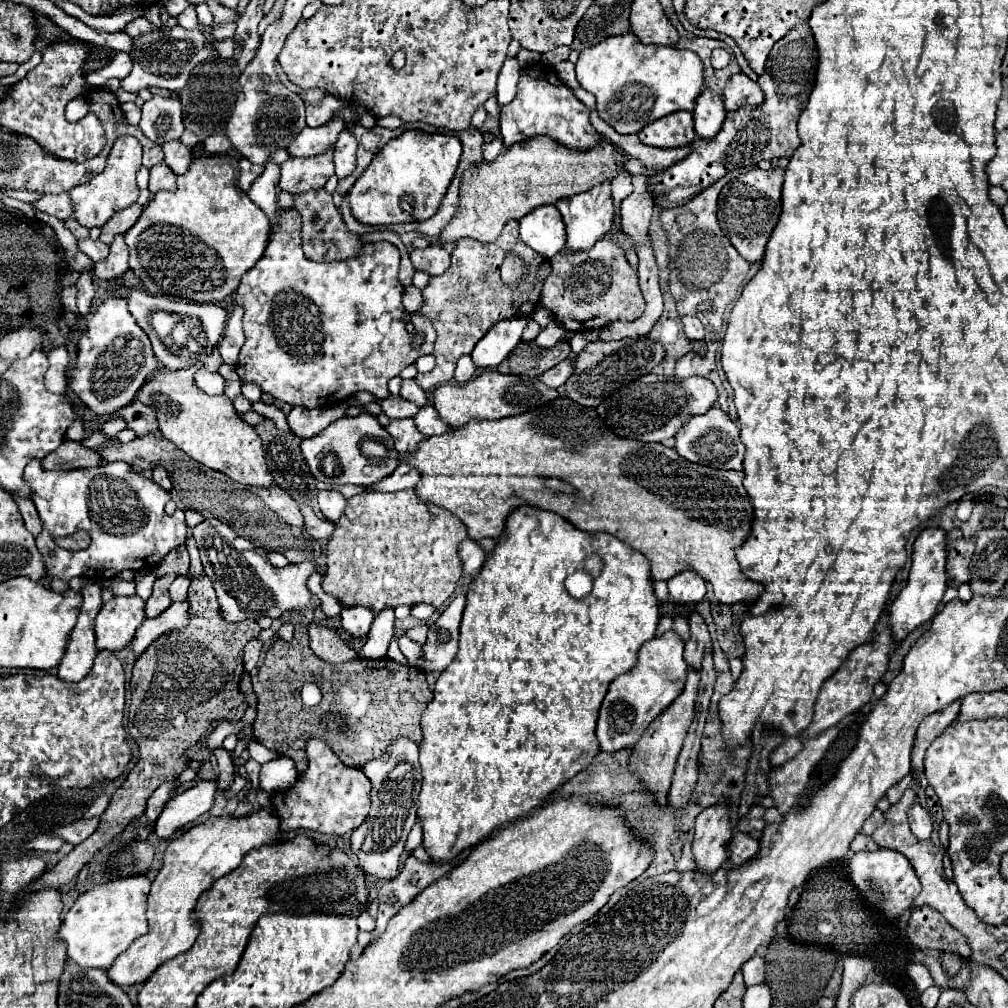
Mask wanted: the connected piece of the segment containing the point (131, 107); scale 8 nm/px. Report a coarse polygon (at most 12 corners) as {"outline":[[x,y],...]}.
{"outline":[[134,102],[121,105],[126,121],[137,126],[141,109]]}

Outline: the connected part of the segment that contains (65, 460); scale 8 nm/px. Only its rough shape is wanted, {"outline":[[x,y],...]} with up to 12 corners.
{"outline":[[64,440],[42,460],[46,470],[88,468],[104,460],[82,442]]}

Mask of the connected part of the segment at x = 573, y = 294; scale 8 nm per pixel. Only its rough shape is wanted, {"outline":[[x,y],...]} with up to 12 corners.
{"outline":[[610,240],[550,259],[540,304],[566,330],[644,312]]}

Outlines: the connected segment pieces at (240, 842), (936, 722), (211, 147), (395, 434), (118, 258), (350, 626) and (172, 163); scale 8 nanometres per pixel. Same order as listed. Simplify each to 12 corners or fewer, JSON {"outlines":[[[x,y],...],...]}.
{"outlines":[[[272,808],[174,838],[148,896],[150,930],[108,978],[142,984],[198,936],[198,896],[250,850],[280,844]],[[960,702],[924,718],[912,746],[912,770],[922,770],[930,742],[960,712]],[[212,134],[204,140],[208,154],[222,154],[230,148],[224,134]],[[412,418],[390,420],[398,452],[414,452],[424,438]],[[116,236],[94,278],[110,280],[128,270],[128,248]],[[364,606],[342,608],[342,628],[364,638],[374,614]],[[180,140],[162,146],[166,164],[174,174],[184,174],[192,152]]]}

